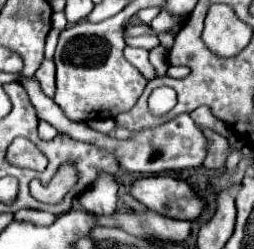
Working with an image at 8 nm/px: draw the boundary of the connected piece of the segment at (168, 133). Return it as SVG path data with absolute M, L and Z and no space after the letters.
M20 77L20 83L24 85L32 105L36 107L38 111L38 119L50 123L52 127L58 129L58 133L64 133L76 141L84 141L84 143L90 143L90 145L96 145L98 149L104 149L106 153L114 155L118 165L126 171L134 171L134 173L164 173L164 171L178 171L178 169L186 169L186 167L200 167L202 165L202 159L204 159L204 135L200 133L200 129L196 127L196 123L192 121L192 117L188 113L182 113L182 115L176 115L174 119L158 125L158 127L152 127L152 129L140 129L140 131L134 131L130 135L130 139L116 139L112 135L106 135L106 133L100 133L100 131L94 131L90 129L85 122L70 121L66 115L62 115L62 111L58 111L56 103L46 97L38 83L32 79L32 77Z

